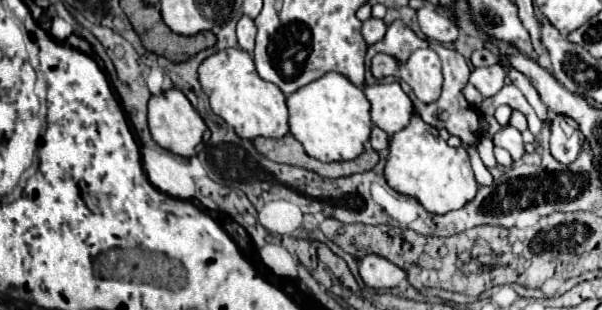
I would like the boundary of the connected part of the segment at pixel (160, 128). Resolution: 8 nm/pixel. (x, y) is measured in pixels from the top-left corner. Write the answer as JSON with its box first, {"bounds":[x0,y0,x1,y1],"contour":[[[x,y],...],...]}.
{"bounds":[147,89,211,157],"contour":[[[169,89],[169,91],[163,91],[159,95],[153,95],[149,99],[147,111],[149,111],[147,117],[149,117],[149,129],[153,135],[153,141],[165,151],[171,151],[171,153],[181,155],[181,157],[193,157],[195,153],[199,153],[199,149],[211,137],[211,131],[207,129],[205,121],[195,111],[195,107],[189,103],[185,93],[179,89]]]}

